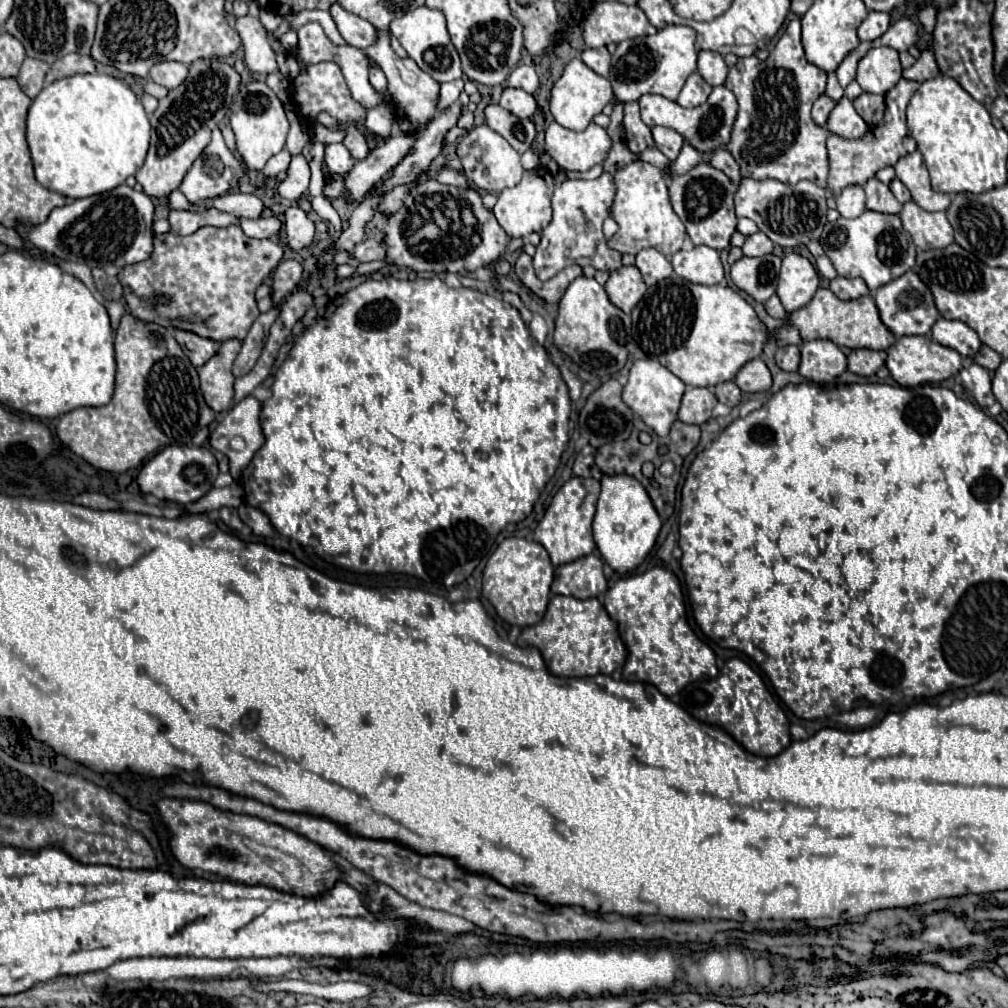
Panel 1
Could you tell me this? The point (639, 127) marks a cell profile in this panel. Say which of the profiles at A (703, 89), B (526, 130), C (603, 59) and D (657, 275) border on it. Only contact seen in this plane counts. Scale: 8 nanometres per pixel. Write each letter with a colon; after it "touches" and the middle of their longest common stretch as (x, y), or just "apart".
A: apart
B: apart
C: apart
D: apart

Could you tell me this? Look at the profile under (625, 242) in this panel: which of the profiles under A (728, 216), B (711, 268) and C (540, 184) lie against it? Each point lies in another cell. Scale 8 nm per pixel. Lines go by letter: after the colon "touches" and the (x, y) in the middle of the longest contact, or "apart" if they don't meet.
A: touches (672, 207)
B: touches (680, 247)
C: apart

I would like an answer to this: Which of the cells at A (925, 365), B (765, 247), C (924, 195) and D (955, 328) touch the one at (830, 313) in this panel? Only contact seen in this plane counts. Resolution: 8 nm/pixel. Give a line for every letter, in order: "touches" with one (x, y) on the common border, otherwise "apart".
A: touches (891, 344)
B: apart
C: apart
D: apart

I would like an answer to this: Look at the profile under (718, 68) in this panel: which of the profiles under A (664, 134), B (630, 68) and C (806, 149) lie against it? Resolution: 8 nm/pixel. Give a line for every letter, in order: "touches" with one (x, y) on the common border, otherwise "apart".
A: apart
B: touches (696, 61)
C: touches (726, 76)

